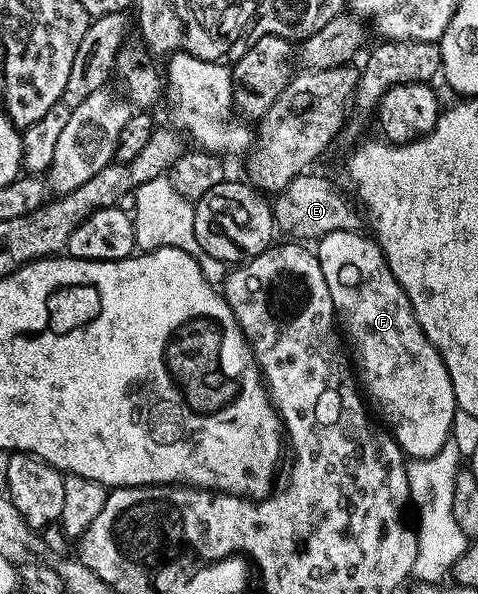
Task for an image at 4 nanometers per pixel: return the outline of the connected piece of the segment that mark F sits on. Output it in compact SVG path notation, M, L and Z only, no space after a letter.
M352 230L319 237L317 255L321 274L325 274L325 286L329 286L338 327L347 324L342 335L351 332L347 340L355 340L355 344L359 344L359 356L363 356L363 372L357 376L357 380L366 399L375 403L380 418L384 420L382 423L395 437L406 457L429 458L451 439L451 423L457 411L453 382L441 354L431 345L429 338L425 338L407 295L389 270L383 251L370 235L362 236L361 233Z

